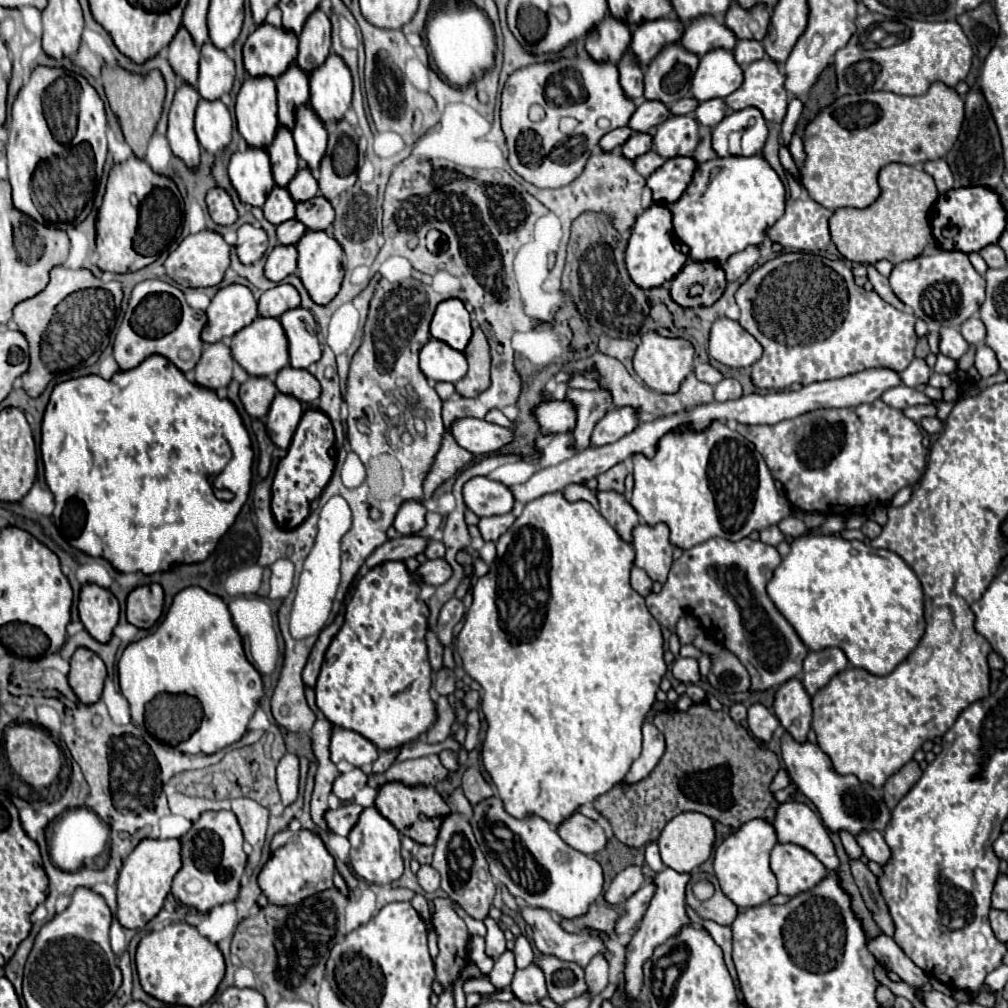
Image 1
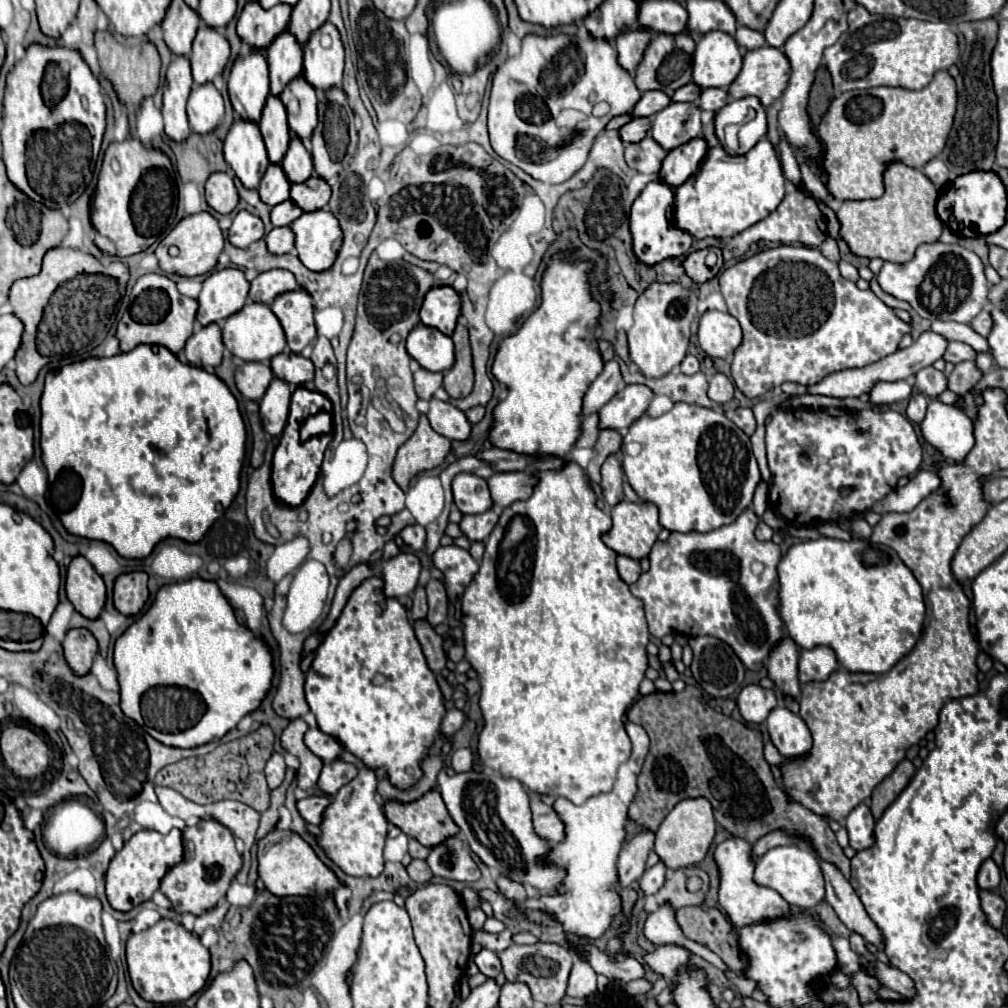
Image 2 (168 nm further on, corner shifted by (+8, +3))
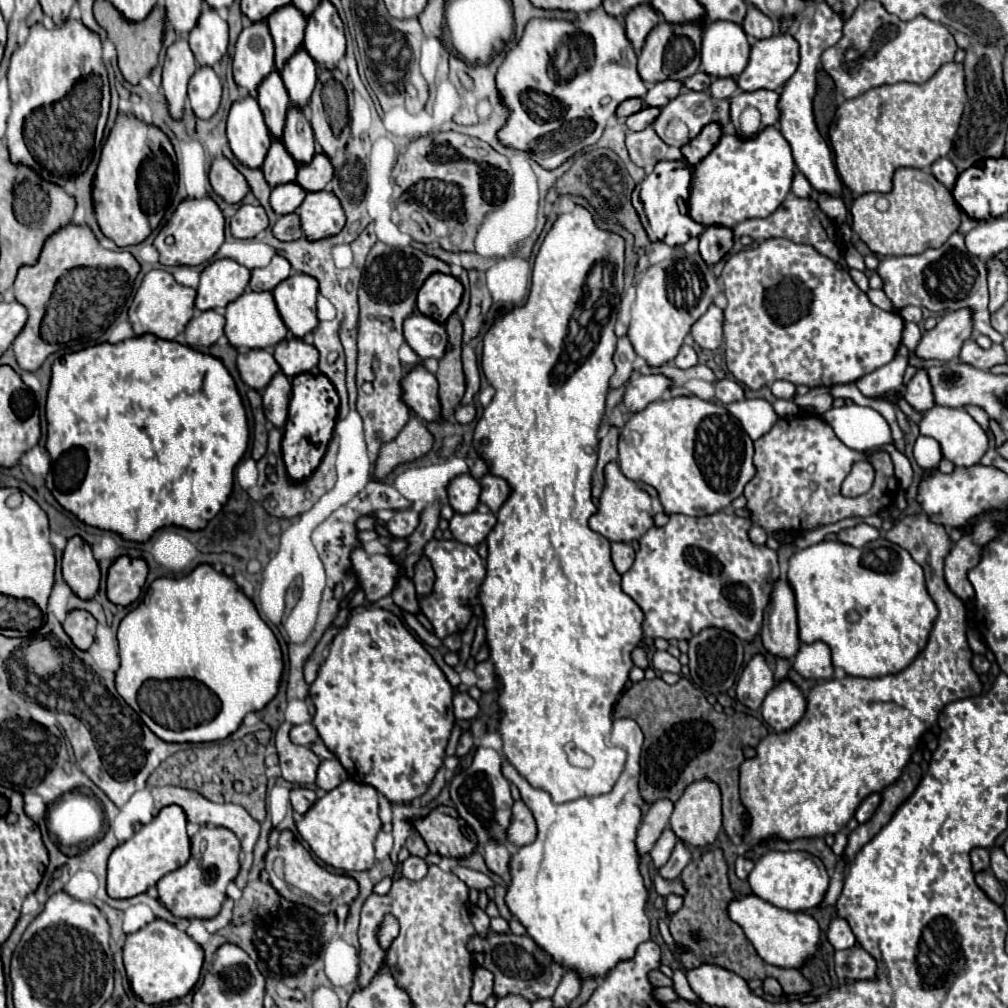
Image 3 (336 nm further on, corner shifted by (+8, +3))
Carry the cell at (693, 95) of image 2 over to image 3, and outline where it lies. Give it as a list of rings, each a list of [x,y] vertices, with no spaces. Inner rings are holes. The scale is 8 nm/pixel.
[[[697,71],[695,75],[691,75],[691,77],[685,79],[685,87],[693,89],[693,91],[703,91],[709,85],[711,85],[711,77],[707,73],[703,73],[703,71]]]

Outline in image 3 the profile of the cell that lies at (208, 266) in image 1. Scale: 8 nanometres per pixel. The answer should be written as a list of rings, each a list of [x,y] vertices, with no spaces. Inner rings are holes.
[[[211,197],[183,199],[175,209],[175,213],[171,215],[171,219],[163,225],[163,229],[155,237],[155,247],[161,255],[163,265],[201,265],[207,263],[223,245],[223,231],[225,231],[225,217]],[[167,235],[175,239],[173,245],[165,243]]]

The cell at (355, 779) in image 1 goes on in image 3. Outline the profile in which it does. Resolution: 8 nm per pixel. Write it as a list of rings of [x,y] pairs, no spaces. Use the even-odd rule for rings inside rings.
[[[327,759],[327,761],[321,761],[321,765],[317,769],[317,781],[315,783],[317,783],[317,787],[331,791],[337,785],[341,785],[345,779],[347,779],[347,773],[345,773],[343,765],[337,759]]]

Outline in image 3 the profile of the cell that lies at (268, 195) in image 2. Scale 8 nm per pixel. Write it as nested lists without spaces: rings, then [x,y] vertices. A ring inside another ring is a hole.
[[[273,139],[261,169],[271,187],[275,187],[279,183],[291,183],[291,181],[295,181],[295,175],[297,175],[297,163],[289,155],[289,151],[285,149],[281,139]]]

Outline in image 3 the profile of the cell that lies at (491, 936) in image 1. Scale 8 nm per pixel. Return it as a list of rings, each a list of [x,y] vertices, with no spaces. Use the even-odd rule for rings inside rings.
[[[483,967],[475,969],[475,979],[473,979],[473,989],[471,989],[471,1001],[481,1005],[485,999],[493,993],[493,979],[489,971],[483,971]]]

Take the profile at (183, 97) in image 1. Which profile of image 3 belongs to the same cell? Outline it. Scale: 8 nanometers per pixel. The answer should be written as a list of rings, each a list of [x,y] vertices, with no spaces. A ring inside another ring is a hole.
[[[179,37],[165,55],[163,65],[163,93],[169,103],[173,119],[181,119],[183,105],[187,99],[187,81],[197,69],[197,61],[185,37]]]

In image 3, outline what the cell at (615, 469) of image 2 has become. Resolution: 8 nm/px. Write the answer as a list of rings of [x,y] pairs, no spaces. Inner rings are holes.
[[[611,425],[609,431],[607,431],[607,435],[599,443],[599,461],[597,461],[595,473],[601,479],[601,483],[603,483],[603,467],[609,461],[617,461],[617,439],[619,439],[619,429]]]

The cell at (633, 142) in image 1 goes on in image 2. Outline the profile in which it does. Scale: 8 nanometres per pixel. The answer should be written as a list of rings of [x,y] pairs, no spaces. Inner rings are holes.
[[[641,117],[641,119],[631,119],[631,123],[627,123],[627,125],[623,125],[623,127],[619,129],[621,141],[623,141],[623,143],[639,143],[639,141],[647,135],[649,127],[651,127],[651,123],[649,123],[649,119],[645,119],[645,117]]]

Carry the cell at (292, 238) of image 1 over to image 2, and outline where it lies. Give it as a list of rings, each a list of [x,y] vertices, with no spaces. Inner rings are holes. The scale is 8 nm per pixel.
[[[283,201],[283,203],[279,203],[279,207],[271,209],[271,223],[273,223],[273,227],[289,227],[301,215],[303,215],[303,211],[299,211],[299,207],[295,207],[295,203]]]

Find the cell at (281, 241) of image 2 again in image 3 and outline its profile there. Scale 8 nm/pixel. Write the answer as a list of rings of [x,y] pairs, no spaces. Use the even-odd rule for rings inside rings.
[[[297,213],[281,215],[281,217],[277,219],[277,223],[273,225],[273,235],[275,235],[277,239],[281,239],[281,241],[293,241],[293,239],[303,237],[299,215],[297,215]]]

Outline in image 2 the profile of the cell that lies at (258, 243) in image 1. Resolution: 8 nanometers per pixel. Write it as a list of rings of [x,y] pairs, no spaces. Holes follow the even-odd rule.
[[[239,211],[233,219],[231,229],[229,229],[231,245],[235,245],[239,249],[247,249],[251,243],[259,241],[261,237],[263,237],[261,219],[249,211]]]

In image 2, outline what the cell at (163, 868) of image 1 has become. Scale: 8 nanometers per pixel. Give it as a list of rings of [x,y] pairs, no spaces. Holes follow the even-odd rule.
[[[141,829],[137,831],[121,851],[115,853],[111,865],[107,869],[107,899],[115,911],[127,913],[143,901],[149,901],[151,895],[159,889],[163,875],[173,869],[183,859],[183,845],[181,845],[181,831],[171,829],[167,835],[157,831]]]

